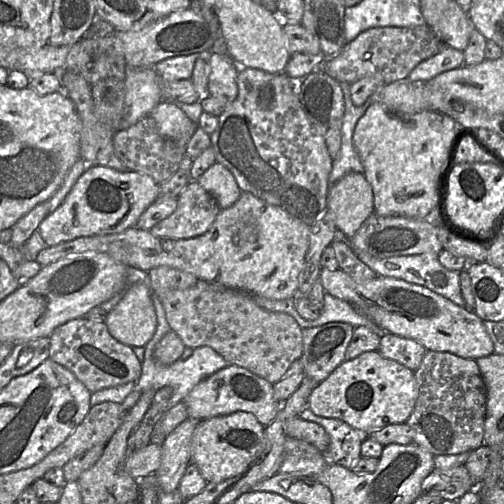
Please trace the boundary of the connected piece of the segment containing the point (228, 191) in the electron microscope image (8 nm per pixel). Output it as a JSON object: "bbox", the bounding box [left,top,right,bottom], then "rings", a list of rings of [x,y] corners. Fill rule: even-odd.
{"bbox":[197,162,241,209],"rings":[[[218,162],[210,166],[197,183],[216,199],[220,209],[231,207],[241,195],[233,174]]]}

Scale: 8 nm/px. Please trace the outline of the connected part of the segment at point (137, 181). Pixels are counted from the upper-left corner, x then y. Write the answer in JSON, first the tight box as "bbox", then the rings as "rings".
{"bbox":[38,166,160,247],"rings":[[[89,166],[78,178],[63,203],[40,223],[38,231],[48,247],[79,237],[108,235],[123,232],[136,225],[141,214],[160,196],[160,187],[150,176],[136,171],[117,171],[113,168]]]}

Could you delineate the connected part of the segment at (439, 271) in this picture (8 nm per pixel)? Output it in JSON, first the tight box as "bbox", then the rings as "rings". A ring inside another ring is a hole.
{"bbox":[356,253,466,309],"rings":[[[356,253],[357,257],[379,276],[401,279],[409,283],[424,286],[431,291],[449,299],[456,305],[466,309],[460,289],[460,272],[446,269],[438,260],[438,256],[425,254],[375,258],[364,253]]]}

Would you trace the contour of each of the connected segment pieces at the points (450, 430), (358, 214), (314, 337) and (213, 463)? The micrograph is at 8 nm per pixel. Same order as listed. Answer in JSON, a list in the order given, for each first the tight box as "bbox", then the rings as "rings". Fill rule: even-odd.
[{"bbox":[406,350,486,456],"rings":[[[427,350],[414,376],[418,398],[406,421],[413,431],[413,443],[434,456],[472,452],[483,446],[486,388],[476,360]]]},{"bbox":[327,172,374,238],"rings":[[[349,172],[330,185],[327,210],[335,215],[337,229],[352,238],[374,212],[372,187],[363,173]]]},{"bbox":[302,322,354,383],"rings":[[[331,322],[302,329],[303,362],[306,378],[320,383],[343,361],[354,327],[344,322]]]},{"bbox":[192,412,265,482],"rings":[[[248,412],[200,420],[192,436],[192,461],[208,482],[223,480],[243,474],[263,453],[265,427]]]}]

